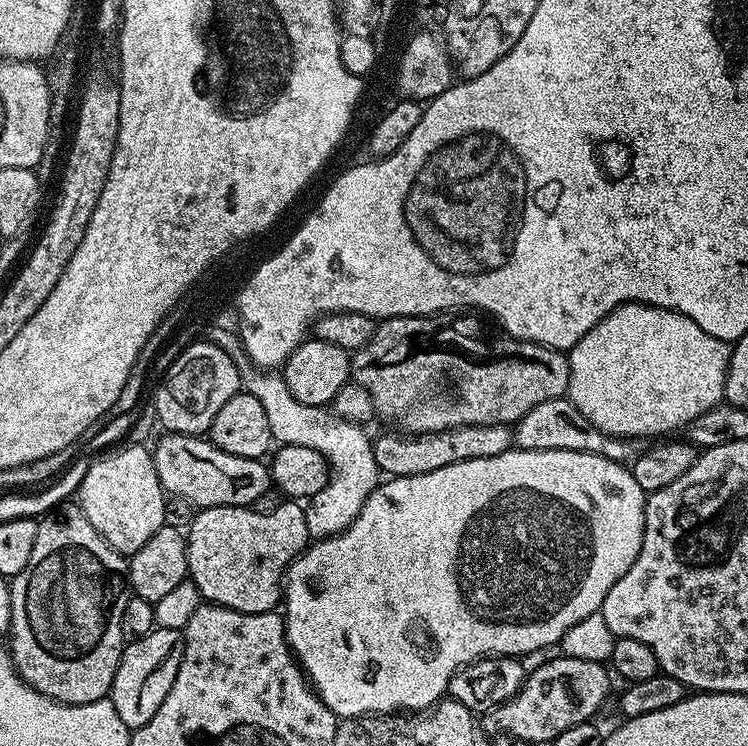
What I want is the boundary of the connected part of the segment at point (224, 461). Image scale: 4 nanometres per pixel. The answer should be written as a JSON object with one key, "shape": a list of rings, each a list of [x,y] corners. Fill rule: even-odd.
{"shape":[[[177,432],[161,435],[156,448],[151,449],[152,461],[160,479],[160,485],[165,493],[177,501],[191,505],[193,509],[201,508],[246,508],[255,505],[255,500],[260,500],[267,494],[268,488],[273,487],[272,473],[269,465],[263,459],[251,460],[242,458],[238,454],[226,454],[211,439],[204,436],[183,436]]]}

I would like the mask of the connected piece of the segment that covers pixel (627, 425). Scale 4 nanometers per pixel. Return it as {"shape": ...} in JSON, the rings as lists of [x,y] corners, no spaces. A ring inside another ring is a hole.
{"shape":[[[620,304],[613,312],[606,314],[606,318],[598,321],[589,332],[582,334],[580,341],[567,353],[570,378],[568,379],[566,398],[580,411],[582,418],[590,418],[590,422],[594,422],[594,426],[598,426],[598,430],[602,430],[607,436],[621,436],[631,440],[649,438],[648,436],[664,438],[669,435],[667,432],[672,432],[675,428],[687,429],[689,422],[698,418],[698,414],[706,414],[706,410],[710,410],[724,400],[729,355],[729,341],[719,340],[706,334],[706,330],[702,330],[702,326],[698,326],[698,322],[686,318],[686,314],[678,314],[674,310],[666,310],[649,304]]]}

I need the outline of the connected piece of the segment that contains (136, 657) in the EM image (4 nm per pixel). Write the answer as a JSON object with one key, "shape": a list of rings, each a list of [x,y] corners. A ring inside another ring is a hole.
{"shape":[[[155,627],[140,639],[125,643],[114,674],[110,699],[114,710],[118,710],[118,718],[126,722],[129,730],[146,726],[146,722],[154,718],[154,710],[162,706],[166,694],[170,694],[170,686],[174,686],[174,678],[178,678],[183,653],[184,633],[181,630]]]}

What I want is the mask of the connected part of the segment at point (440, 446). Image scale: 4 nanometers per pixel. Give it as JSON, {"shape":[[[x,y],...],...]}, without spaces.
{"shape":[[[483,424],[451,428],[445,432],[435,432],[425,436],[411,434],[392,434],[372,440],[374,462],[378,462],[381,473],[393,476],[417,476],[430,474],[430,470],[442,470],[454,462],[466,462],[474,458],[490,458],[509,451],[514,444],[514,436],[503,424]]]}

